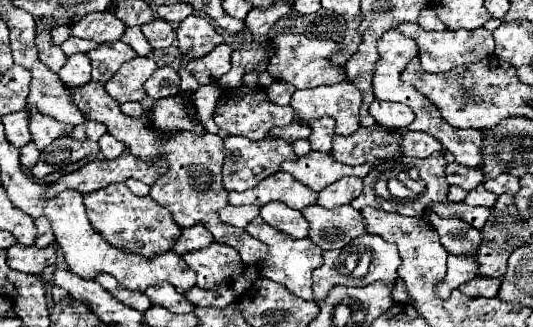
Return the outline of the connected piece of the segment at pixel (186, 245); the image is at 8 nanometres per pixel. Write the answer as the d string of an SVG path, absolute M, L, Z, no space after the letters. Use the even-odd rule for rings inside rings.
M193 225L193 227L181 231L181 237L173 245L173 253L177 253L177 255L183 257L183 255L187 255L191 251L209 247L213 241L215 241L213 235L209 231L205 231L203 225Z

